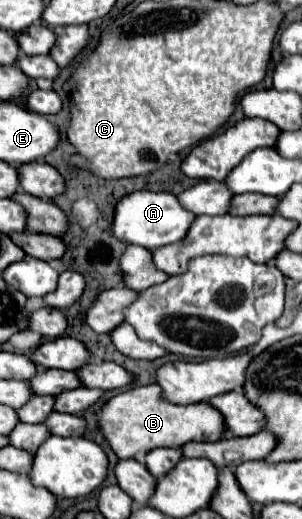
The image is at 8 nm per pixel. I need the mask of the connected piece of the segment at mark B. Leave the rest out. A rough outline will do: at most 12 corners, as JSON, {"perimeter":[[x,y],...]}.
{"perimeter":[[158,384],[114,396],[98,412],[118,458],[218,442],[224,416],[178,406]]}

